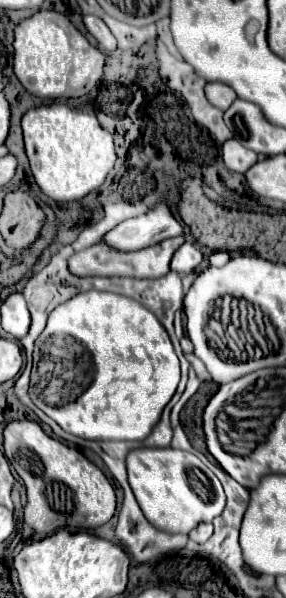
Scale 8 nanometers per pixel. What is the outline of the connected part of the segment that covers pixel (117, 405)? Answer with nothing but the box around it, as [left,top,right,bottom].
[30,292,180,440]

